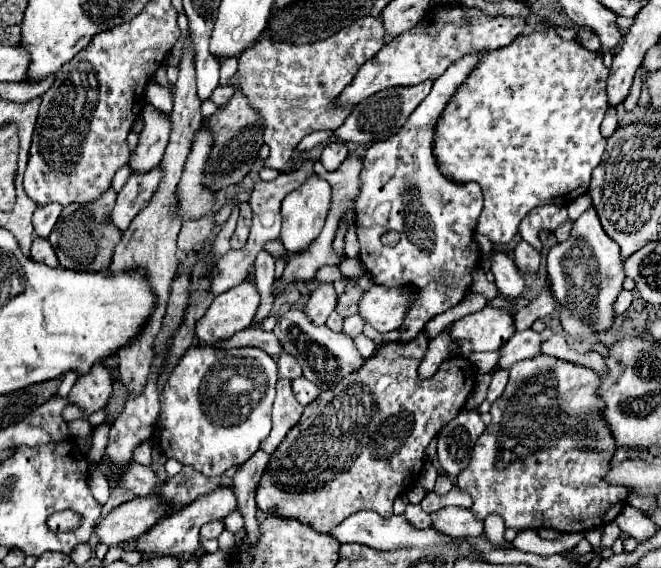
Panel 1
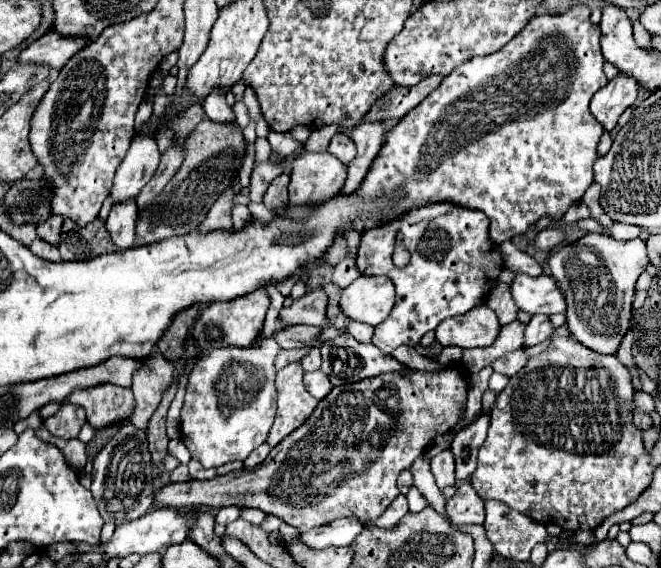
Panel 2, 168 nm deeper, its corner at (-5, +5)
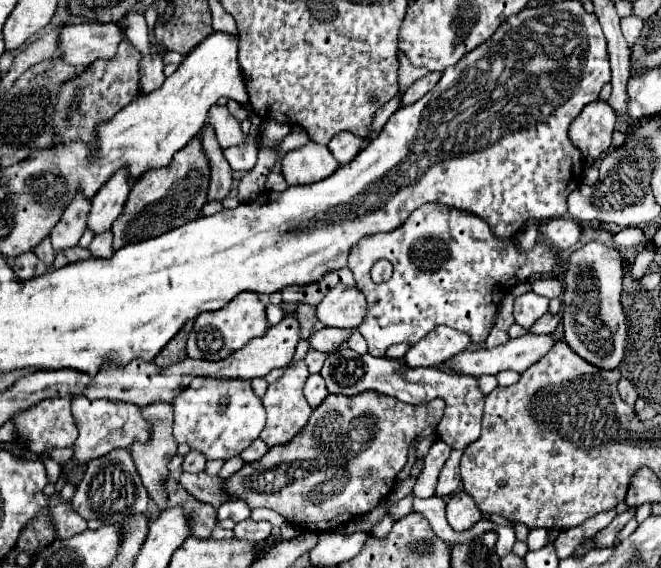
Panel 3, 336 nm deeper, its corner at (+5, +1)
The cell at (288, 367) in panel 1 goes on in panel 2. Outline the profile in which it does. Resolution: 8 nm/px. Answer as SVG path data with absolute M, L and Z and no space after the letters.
M314 347L310 351L310 355L306 355L304 359L300 359L300 365L304 371L314 371L314 369L320 369L320 349Z

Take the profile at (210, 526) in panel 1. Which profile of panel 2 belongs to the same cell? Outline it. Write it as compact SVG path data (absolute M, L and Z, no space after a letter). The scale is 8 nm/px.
M222 507L218 513L216 513L216 523L218 525L228 525L232 521L236 521L240 515L240 509L238 507Z

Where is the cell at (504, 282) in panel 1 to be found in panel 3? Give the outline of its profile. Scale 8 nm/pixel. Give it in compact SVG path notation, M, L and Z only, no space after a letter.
M532 291L516 297L514 317L516 317L516 323L522 325L524 329L530 329L546 311L548 311L548 299L546 297L540 297Z

